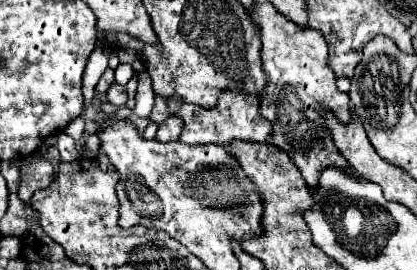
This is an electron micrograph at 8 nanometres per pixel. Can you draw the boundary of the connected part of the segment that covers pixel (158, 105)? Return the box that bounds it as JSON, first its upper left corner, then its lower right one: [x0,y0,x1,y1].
[150,96,170,124]

